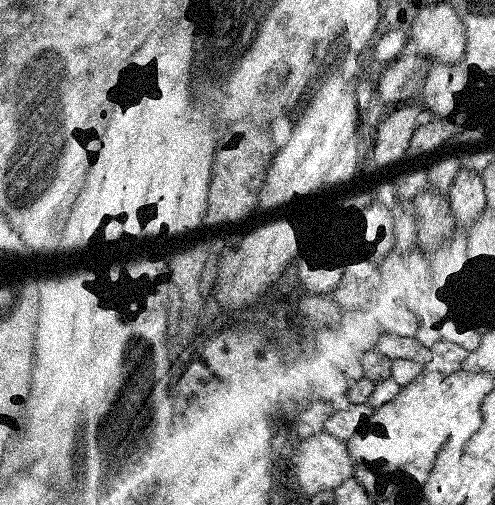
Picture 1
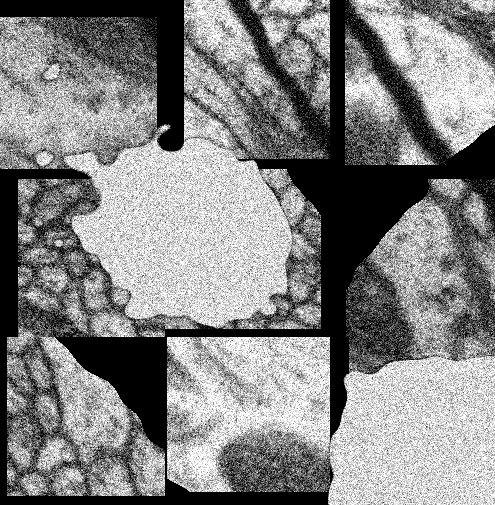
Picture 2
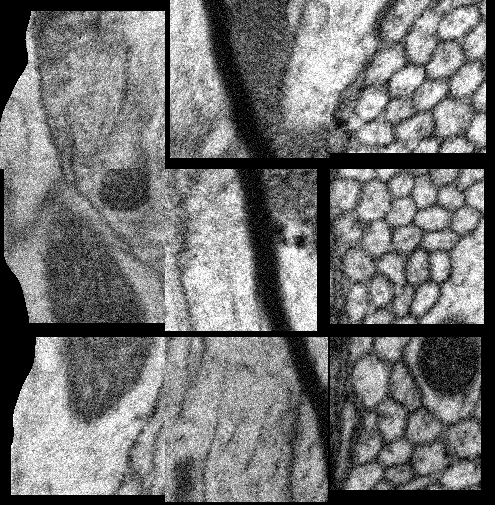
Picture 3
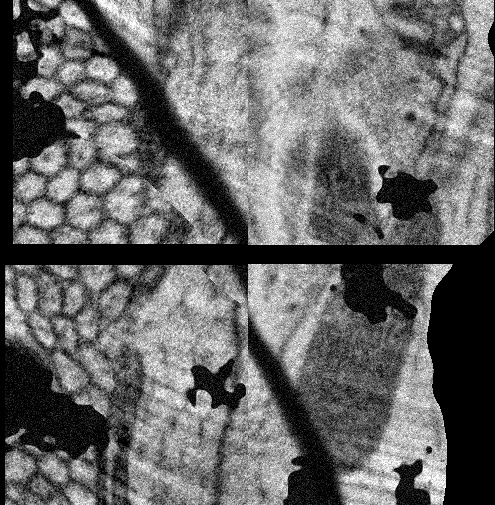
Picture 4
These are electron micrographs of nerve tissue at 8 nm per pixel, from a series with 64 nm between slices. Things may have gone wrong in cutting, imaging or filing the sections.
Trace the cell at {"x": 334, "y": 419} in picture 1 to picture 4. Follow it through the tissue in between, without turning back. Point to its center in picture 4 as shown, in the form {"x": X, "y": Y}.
{"x": 74, "y": 378}

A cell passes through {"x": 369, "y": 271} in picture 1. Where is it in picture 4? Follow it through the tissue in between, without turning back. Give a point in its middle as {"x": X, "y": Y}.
{"x": 125, "y": 196}

